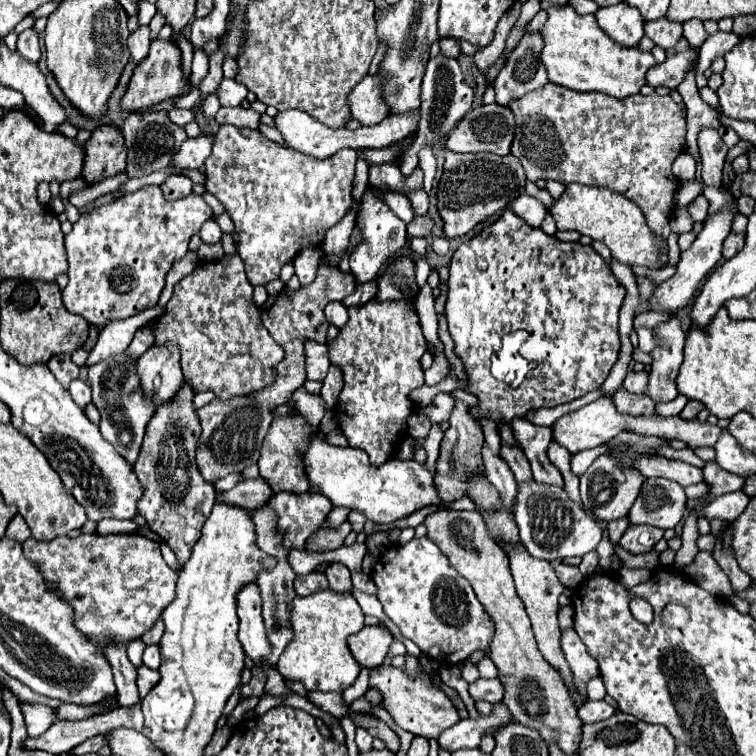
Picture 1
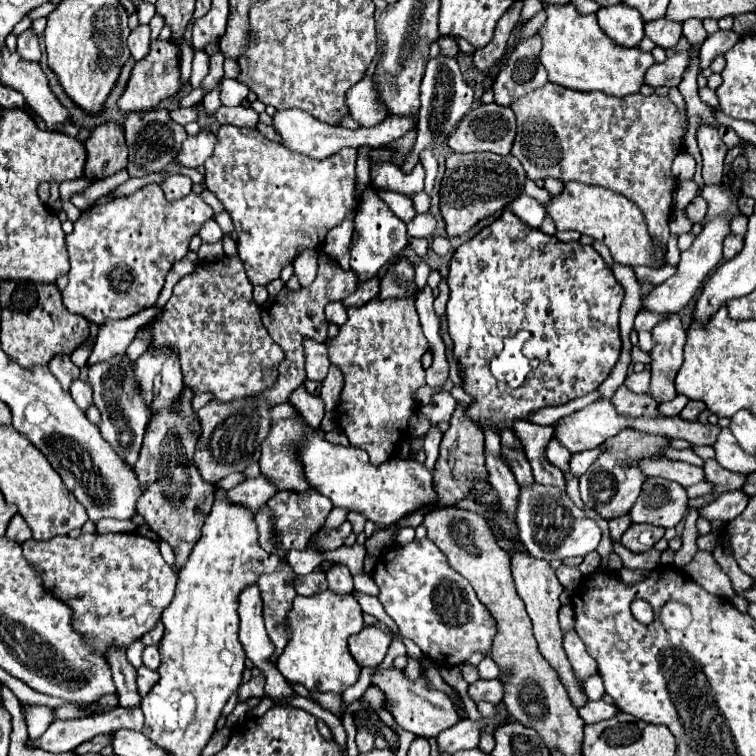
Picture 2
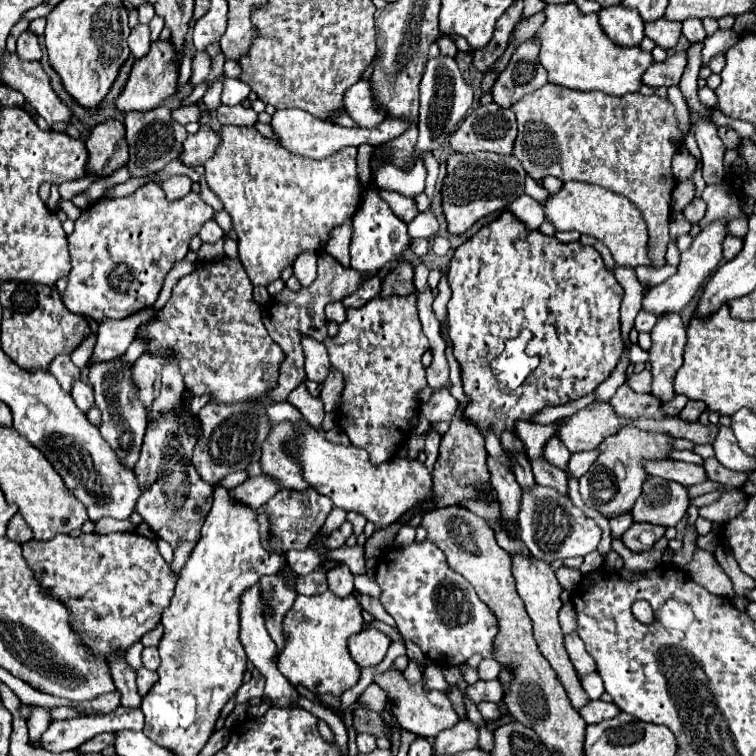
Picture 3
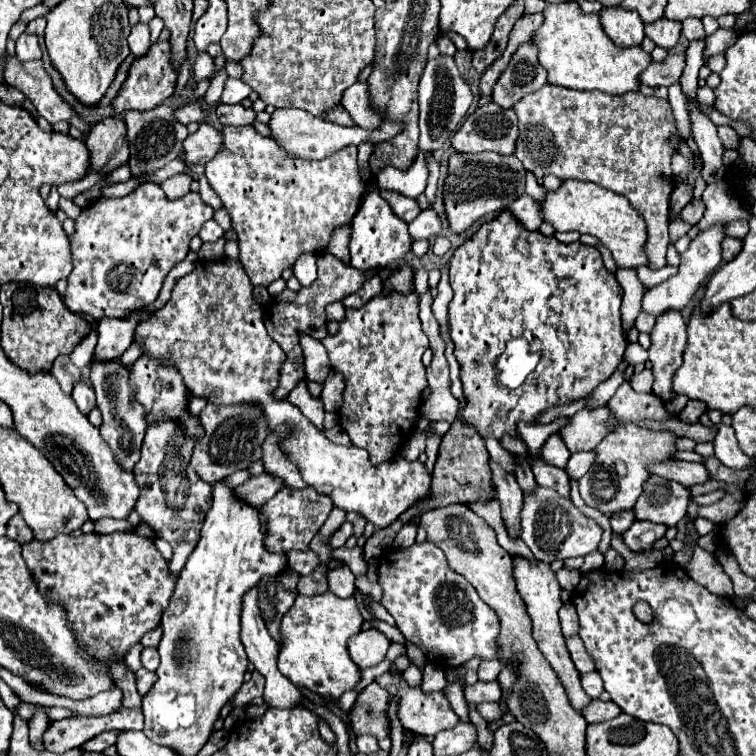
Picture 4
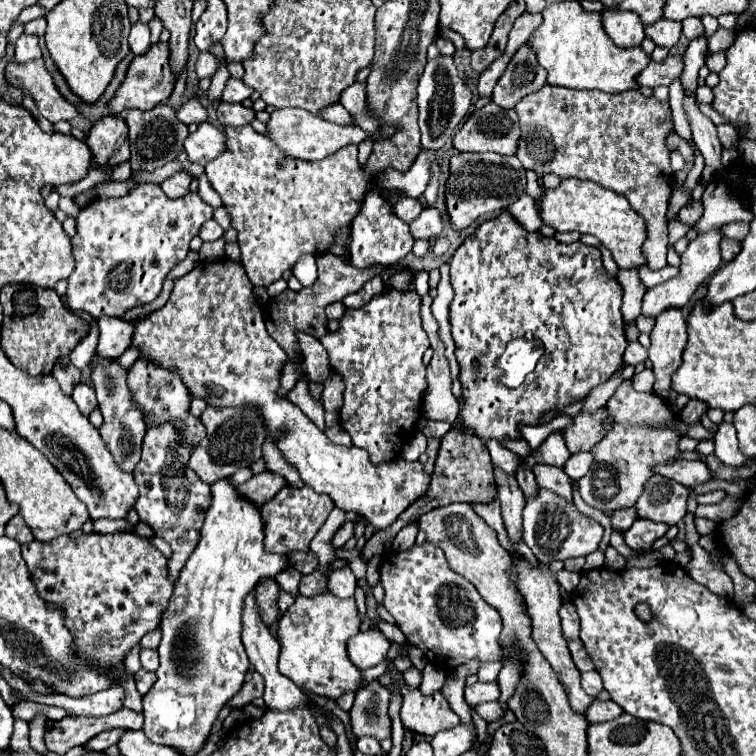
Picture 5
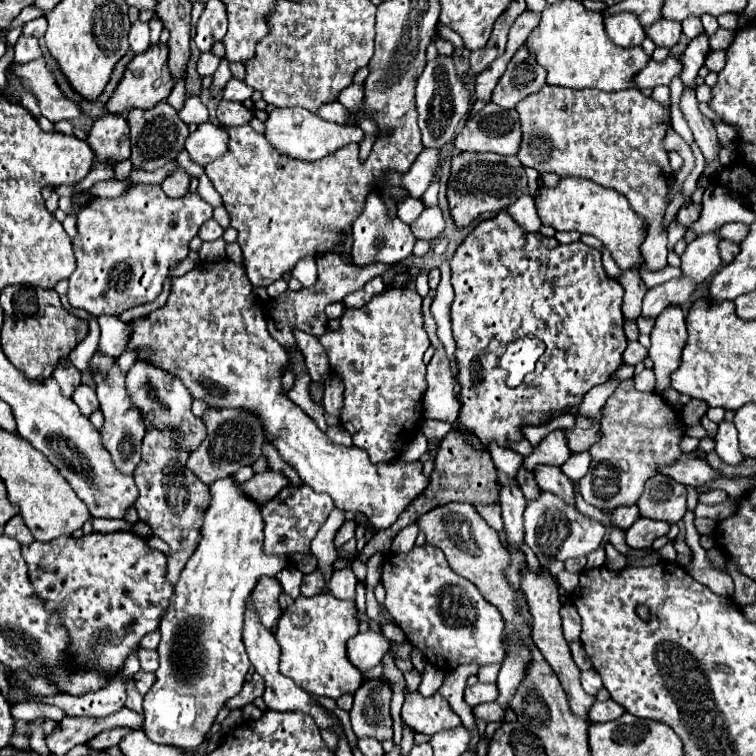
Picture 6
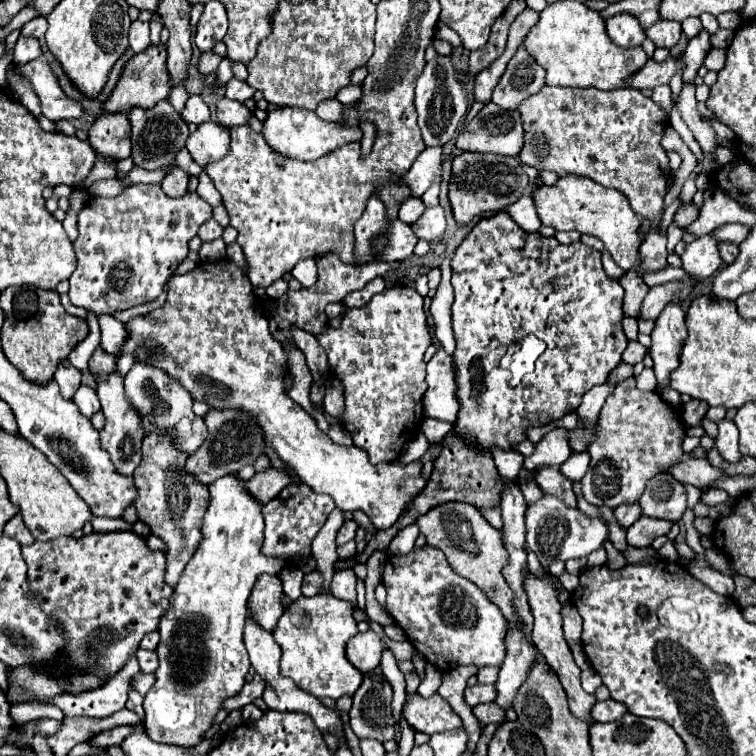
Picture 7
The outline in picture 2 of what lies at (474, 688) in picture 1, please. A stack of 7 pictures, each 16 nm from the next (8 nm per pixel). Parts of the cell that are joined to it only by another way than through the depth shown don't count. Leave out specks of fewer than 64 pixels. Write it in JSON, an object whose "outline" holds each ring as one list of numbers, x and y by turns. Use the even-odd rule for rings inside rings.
{"outline":[[498,678,494,680,476,680,474,684,470,684,468,688,468,694,474,702,480,702,480,700,486,700,486,702,492,702,492,704,498,704,502,702,502,696,504,696,504,686]]}

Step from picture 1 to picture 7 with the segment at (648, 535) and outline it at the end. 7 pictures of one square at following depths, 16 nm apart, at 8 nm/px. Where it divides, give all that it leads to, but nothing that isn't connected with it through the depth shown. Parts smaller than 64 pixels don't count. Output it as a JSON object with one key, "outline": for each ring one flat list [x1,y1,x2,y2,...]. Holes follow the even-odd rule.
{"outline":[[640,516,628,530,626,530,626,542,634,548,646,548,652,544,654,538,668,534,672,524,666,524,666,520,646,518]]}

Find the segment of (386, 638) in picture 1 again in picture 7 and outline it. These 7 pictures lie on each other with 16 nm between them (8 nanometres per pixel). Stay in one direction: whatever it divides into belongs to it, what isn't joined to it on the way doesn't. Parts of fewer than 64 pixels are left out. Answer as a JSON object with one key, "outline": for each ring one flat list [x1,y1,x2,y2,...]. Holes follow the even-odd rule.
{"outline":[[368,630,348,640,346,656,360,672,368,672,380,664,382,652,386,648,388,648,386,642,374,630]]}

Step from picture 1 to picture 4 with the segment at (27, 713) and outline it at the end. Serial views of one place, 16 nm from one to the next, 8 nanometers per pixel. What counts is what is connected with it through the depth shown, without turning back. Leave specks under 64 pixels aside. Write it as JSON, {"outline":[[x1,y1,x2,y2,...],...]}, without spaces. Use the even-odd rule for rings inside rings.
{"outline":[[44,708,34,710,32,718,28,720,28,728,30,728,30,744,32,744,32,746,34,746,34,742,40,742,40,738,42,738,42,734,46,732,48,724,50,724,50,716,46,714,46,710,44,710]]}

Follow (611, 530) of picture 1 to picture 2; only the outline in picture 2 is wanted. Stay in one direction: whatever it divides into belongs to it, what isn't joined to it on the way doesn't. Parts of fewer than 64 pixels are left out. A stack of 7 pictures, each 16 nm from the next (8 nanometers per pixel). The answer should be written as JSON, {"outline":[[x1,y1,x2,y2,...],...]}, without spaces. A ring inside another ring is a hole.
{"outline":[[622,516,620,520,610,520,610,522,608,522,608,528,610,528,610,538,612,538,612,542,618,542,620,536,626,532,628,526,630,526,630,524,628,524,628,516]]}

